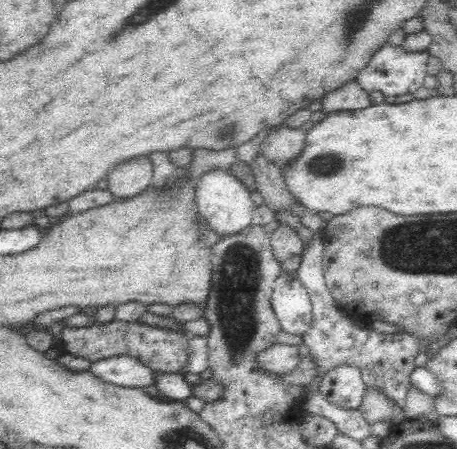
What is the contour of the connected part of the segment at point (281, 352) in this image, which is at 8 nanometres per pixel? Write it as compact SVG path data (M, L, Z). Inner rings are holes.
M274 344L256 353L257 367L263 373L288 375L295 371L301 361L298 349L290 345Z

